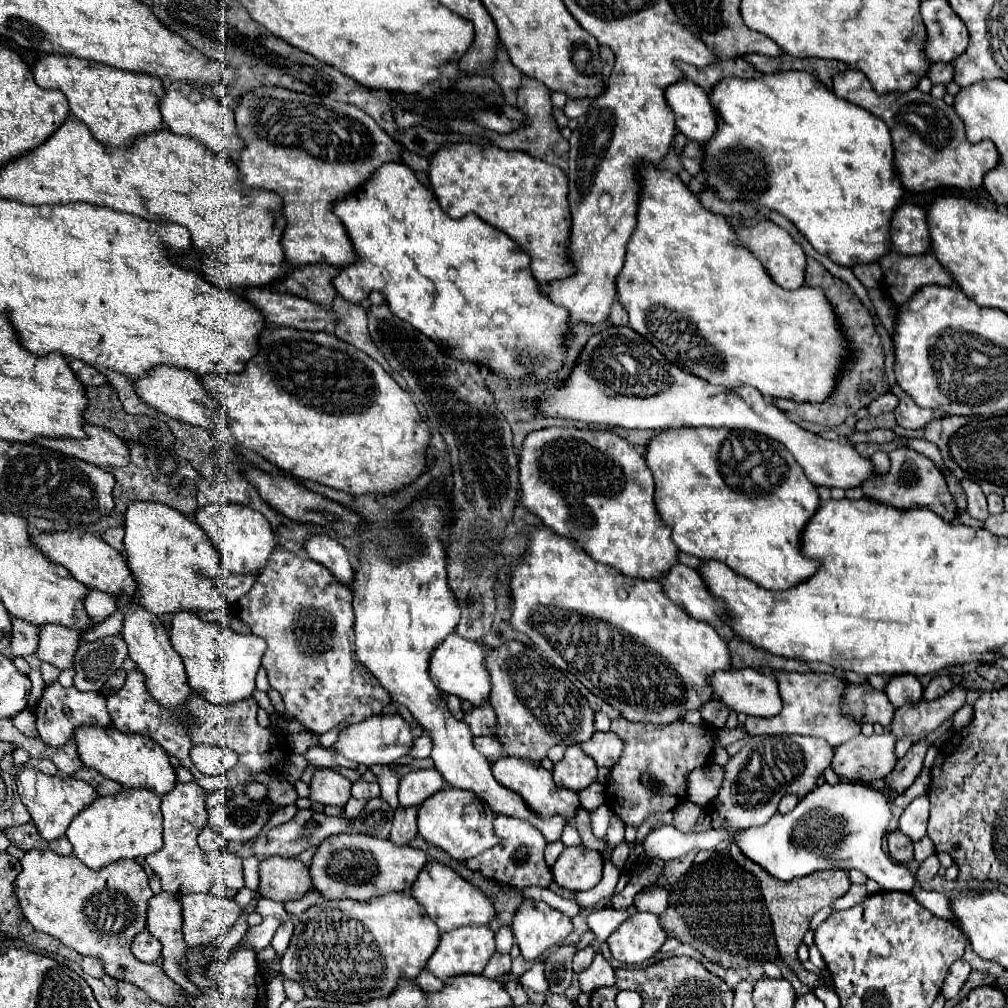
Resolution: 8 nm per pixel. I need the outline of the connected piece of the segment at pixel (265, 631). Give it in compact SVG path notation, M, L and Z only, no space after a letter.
M277 547L271 553L265 569L257 575L251 591L237 603L239 619L251 627L253 635L265 639L267 643L261 663L267 669L269 685L281 693L287 713L299 719L313 733L325 733L339 723L351 725L371 715L381 715L383 707L391 701L377 679L355 659L351 599L351 589L339 583L327 567Z

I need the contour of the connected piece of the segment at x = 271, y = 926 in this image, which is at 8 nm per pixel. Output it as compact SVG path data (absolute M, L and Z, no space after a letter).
M275 917L263 919L261 925L249 929L249 939L247 939L247 943L249 943L255 951L261 951L263 947L267 947L267 945L271 943L277 927L279 927L279 921L275 921Z

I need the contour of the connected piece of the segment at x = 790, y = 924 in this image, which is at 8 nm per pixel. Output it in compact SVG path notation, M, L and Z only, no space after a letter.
M737 843L729 847L729 855L749 873L753 873L759 879L759 887L763 893L763 901L771 913L771 921L773 921L773 931L775 931L775 941L777 941L777 949L781 959L797 973L797 977L809 985L809 987L817 987L820 984L819 976L809 973L803 969L803 965L797 959L797 947L801 945L807 929L809 929L809 921L811 917L827 905L833 905L839 897L843 897L847 893L847 889L851 887L851 881L847 877L845 871L817 871L813 875L807 875L803 879L797 879L793 883L783 883L771 875L767 875L767 871L763 871L763 867L759 867L757 863L753 863L751 859L747 859L739 849Z

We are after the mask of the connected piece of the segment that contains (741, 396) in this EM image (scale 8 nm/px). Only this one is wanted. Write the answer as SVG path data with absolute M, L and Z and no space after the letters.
M607 327L589 337L575 367L559 385L545 389L533 403L521 399L517 407L535 407L553 419L599 423L623 429L679 429L679 427L725 427L747 429L783 443L803 467L813 485L859 487L877 471L845 441L829 441L793 423L781 409L765 399L755 387L737 389L711 385L663 357L663 353L631 327Z

